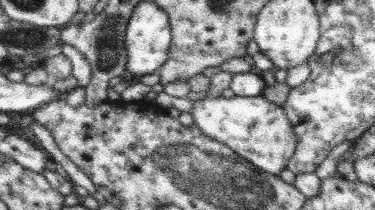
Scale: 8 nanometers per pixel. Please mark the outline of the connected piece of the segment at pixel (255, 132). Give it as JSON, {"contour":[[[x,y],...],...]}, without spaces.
{"contour":[[[234,95],[230,98],[203,96],[203,99],[192,102],[191,114],[194,125],[202,130],[203,134],[231,147],[231,150],[263,172],[280,177],[297,146],[293,125],[282,106],[269,102],[262,95],[253,97]]]}

